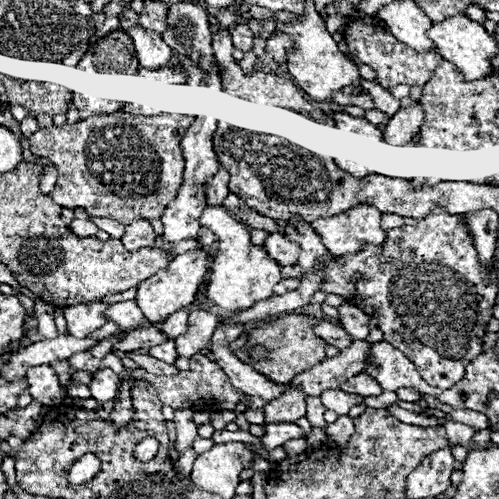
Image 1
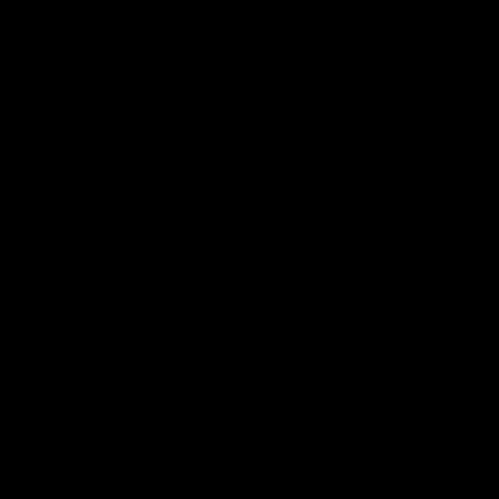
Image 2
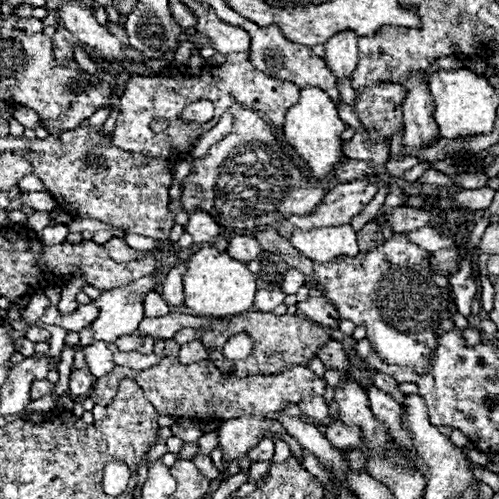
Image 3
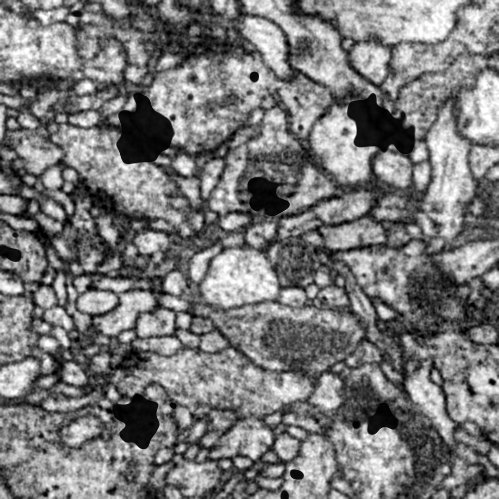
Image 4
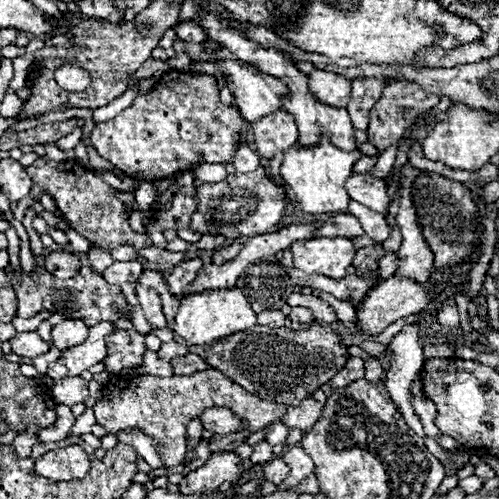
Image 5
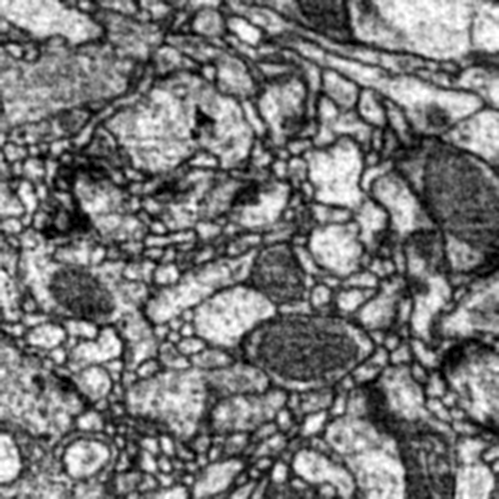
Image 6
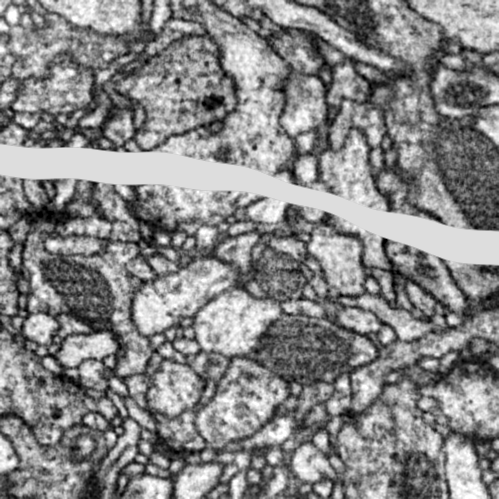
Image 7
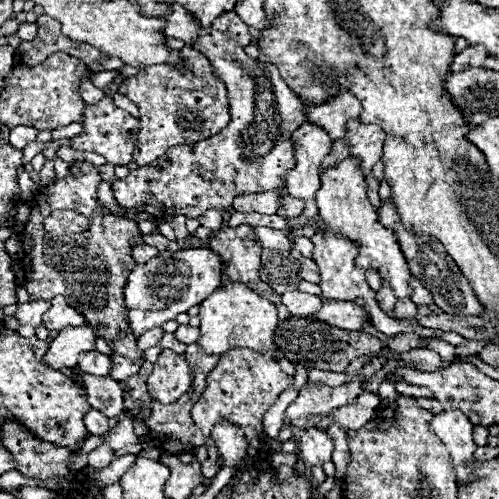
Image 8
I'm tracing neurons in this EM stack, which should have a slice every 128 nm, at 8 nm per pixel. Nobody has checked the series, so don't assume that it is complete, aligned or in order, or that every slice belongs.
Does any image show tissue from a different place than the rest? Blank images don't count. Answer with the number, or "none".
none

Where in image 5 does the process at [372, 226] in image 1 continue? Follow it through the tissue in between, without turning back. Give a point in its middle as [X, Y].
[330, 259]

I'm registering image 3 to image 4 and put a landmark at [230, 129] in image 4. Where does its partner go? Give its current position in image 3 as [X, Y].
[202, 142]

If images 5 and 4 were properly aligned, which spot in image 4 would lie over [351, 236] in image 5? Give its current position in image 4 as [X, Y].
[379, 221]

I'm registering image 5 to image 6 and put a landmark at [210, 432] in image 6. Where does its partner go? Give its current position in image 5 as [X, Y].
[187, 443]

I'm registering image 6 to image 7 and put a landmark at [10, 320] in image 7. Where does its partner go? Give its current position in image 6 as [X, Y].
[10, 329]

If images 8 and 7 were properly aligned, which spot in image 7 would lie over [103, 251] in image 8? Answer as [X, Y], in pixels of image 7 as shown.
[101, 267]

